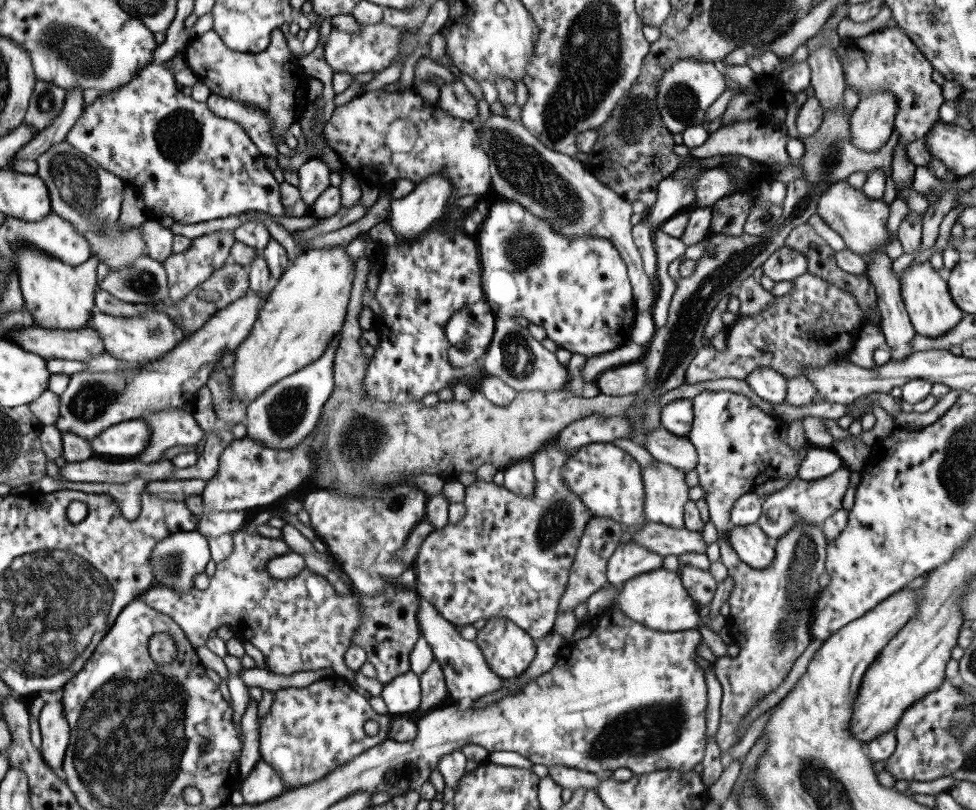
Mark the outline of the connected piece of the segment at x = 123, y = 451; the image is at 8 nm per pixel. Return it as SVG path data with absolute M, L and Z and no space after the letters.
M131 419L103 429L88 443L94 455L137 456L151 437L149 426L139 419Z

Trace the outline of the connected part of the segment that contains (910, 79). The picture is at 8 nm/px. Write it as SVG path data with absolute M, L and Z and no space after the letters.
M892 22L885 29L867 34L863 38L851 39L848 44L851 46L848 52L849 56L844 60L837 56L839 63L841 63L846 86L857 90L859 99L863 99L869 93L880 92L880 90L893 93L893 97L897 99L893 130L898 132L899 140L906 141L905 144L907 145L915 139L924 137L932 124L938 120L937 110L945 102L940 86L937 86L931 79L931 63L917 51L909 38Z

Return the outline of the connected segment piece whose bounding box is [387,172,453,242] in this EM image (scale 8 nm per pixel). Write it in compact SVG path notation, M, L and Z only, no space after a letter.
M435 172L427 175L425 179L421 179L407 195L399 199L392 199L387 221L397 238L396 242L415 239L415 237L423 235L429 225L433 224L435 220L439 220L439 217L443 214L447 198L451 194L453 194L451 179L447 179L447 175L441 172Z

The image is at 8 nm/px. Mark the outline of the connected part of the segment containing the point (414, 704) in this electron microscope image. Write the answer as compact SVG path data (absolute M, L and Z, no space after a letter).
M410 670L396 676L389 682L382 684L379 696L386 704L387 714L392 717L396 715L406 717L407 714L413 713L421 702L419 676Z

